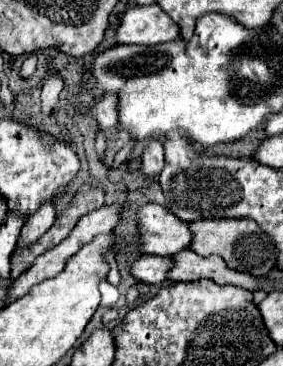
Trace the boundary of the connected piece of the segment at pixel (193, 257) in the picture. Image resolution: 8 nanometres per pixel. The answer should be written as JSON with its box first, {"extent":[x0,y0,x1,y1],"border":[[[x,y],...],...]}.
{"extent":[167,249,263,291],"border":[[[185,249],[175,255],[175,269],[171,269],[171,277],[167,277],[167,279],[171,283],[211,279],[219,285],[235,285],[235,287],[243,287],[249,291],[259,291],[263,287],[259,277],[229,269],[221,255],[201,257],[191,249]]]}

